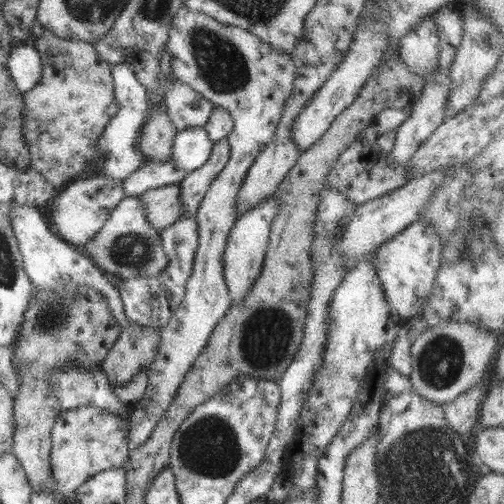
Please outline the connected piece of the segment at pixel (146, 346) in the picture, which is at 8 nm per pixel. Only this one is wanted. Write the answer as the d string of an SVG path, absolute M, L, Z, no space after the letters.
M132 322L121 331L118 340L101 363L111 386L127 384L143 366L149 368L159 348L156 344L156 331Z

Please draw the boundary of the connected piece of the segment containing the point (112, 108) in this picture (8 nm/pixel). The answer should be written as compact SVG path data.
M46 31L42 37L31 39L30 44L40 53L42 59L42 76L32 90L23 93L24 139L30 153L30 164L48 182L61 189L66 184L80 177L99 174L101 153L95 148L98 139L102 138L104 128L118 110L114 98L112 67L98 55L94 44L82 40L64 40L52 32Z

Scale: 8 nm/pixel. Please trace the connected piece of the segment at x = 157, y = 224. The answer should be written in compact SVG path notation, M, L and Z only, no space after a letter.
M179 184L151 188L137 197L143 202L148 222L160 231L172 226L182 214Z

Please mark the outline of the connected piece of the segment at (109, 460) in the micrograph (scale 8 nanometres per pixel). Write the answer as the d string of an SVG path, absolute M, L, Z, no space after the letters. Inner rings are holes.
M95 406L61 411L51 430L50 463L52 463L52 489L64 499L73 498L76 490L97 473L125 466L132 448L129 421L113 412Z

